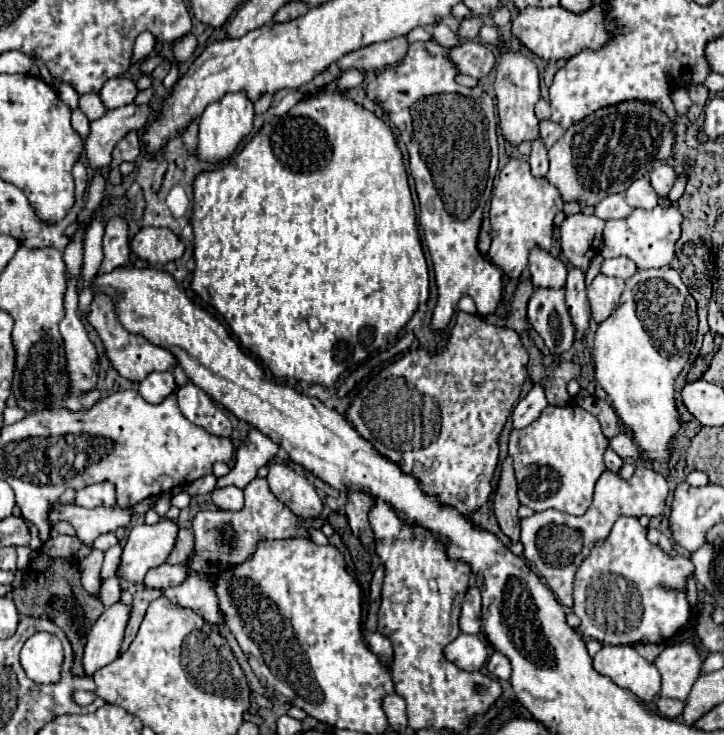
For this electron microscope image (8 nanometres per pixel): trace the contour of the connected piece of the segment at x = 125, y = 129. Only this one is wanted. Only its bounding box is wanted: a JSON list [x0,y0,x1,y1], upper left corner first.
[85,104,151,170]

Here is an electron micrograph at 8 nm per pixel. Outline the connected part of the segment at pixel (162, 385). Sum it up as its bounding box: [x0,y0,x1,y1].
[137,372,177,404]

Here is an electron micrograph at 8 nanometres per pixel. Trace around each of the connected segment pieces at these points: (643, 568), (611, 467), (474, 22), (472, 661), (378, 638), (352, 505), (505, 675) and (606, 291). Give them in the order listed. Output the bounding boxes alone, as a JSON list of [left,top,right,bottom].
[[573,516,695,644],[605,448,625,474],[457,16,483,40],[443,634,489,672],[363,630,393,664],[345,492,373,546],[487,652,511,680],[587,276,625,322]]

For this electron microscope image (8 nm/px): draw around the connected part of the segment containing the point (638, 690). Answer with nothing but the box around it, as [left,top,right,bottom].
[593,646,661,704]

